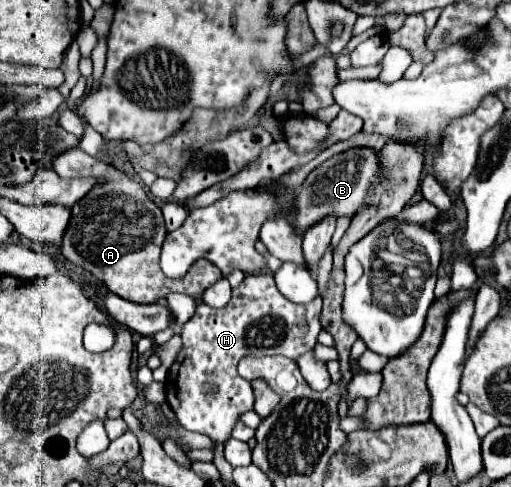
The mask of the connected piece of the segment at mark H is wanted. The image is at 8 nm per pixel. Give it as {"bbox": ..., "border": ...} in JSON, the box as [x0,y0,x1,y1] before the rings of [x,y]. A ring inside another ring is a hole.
{"bbox":[165,273,321,443],"border":[[[269,273],[247,275],[243,283],[233,289],[231,301],[221,309],[199,303],[195,315],[183,325],[183,347],[165,383],[167,403],[177,423],[187,431],[205,433],[213,443],[225,443],[239,417],[253,409],[251,383],[237,375],[239,359],[245,355],[289,355],[289,359],[295,361],[313,349],[315,337],[321,331],[319,313],[321,297],[307,305],[289,303]],[[203,383],[213,383],[217,393],[205,393]]]}

